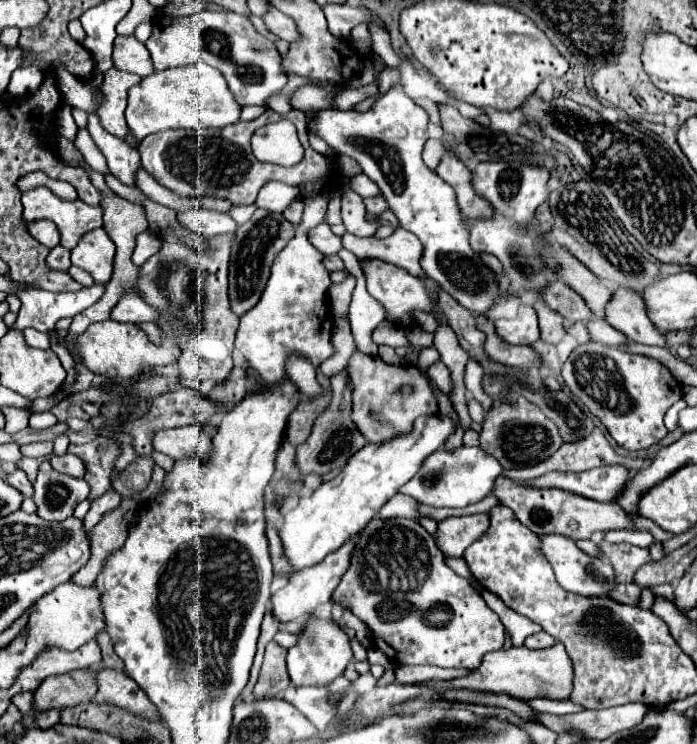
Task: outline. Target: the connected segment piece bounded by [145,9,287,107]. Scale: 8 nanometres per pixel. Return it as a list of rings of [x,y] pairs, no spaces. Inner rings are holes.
[[[199,11],[189,17],[161,15],[153,19],[153,33],[145,47],[151,53],[153,67],[157,71],[169,67],[183,67],[187,63],[209,63],[223,73],[229,91],[237,97],[239,105],[267,105],[267,99],[279,93],[287,85],[287,77],[281,71],[279,51],[273,41],[255,31],[251,21],[237,13]]]

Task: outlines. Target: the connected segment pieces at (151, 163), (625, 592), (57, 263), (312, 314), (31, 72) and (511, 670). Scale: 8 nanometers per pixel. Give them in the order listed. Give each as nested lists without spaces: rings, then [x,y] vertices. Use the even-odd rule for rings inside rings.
[[[267,109],[261,117],[247,121],[247,123],[233,123],[221,129],[167,129],[161,133],[147,135],[139,145],[137,151],[141,155],[141,167],[163,187],[175,191],[181,197],[221,197],[231,201],[233,205],[251,205],[265,181],[281,181],[289,185],[301,185],[309,179],[319,179],[327,173],[327,159],[321,153],[315,153],[307,139],[307,117],[301,111],[289,111],[289,121],[297,127],[299,139],[303,143],[305,155],[293,167],[281,165],[267,165],[253,157],[249,147],[249,137],[255,129],[269,125],[273,121],[283,119],[273,109]]]
[[[617,585],[611,593],[609,593],[615,601],[621,601],[625,605],[639,605],[639,595],[641,595],[641,589],[637,585]]]
[[[57,245],[55,249],[51,249],[49,257],[47,257],[47,267],[53,271],[69,271],[71,261],[69,261],[69,251],[61,245]]]
[[[321,195],[305,197],[305,213],[297,227],[295,237],[289,245],[275,257],[271,267],[271,277],[259,299],[259,303],[249,309],[239,323],[235,347],[241,349],[249,365],[267,383],[277,383],[285,375],[285,359],[291,351],[297,351],[311,359],[317,367],[321,361],[333,355],[331,347],[331,313],[327,305],[327,289],[331,285],[329,271],[321,265],[323,255],[309,241],[309,231],[325,221],[327,199]]]
[[[27,65],[27,67],[15,69],[13,77],[11,77],[11,83],[7,87],[7,93],[13,95],[13,97],[33,95],[41,81],[43,81],[43,73],[35,65]]]
[[[555,643],[549,649],[529,649],[529,647],[511,647],[511,649],[499,649],[489,655],[485,655],[479,669],[471,671],[467,677],[451,679],[451,681],[427,681],[423,685],[429,687],[467,687],[467,689],[479,689],[479,691],[493,691],[493,693],[507,693],[517,699],[529,699],[529,697],[547,697],[547,699],[569,699],[569,693],[573,691],[573,661],[567,657],[567,651],[561,643]]]

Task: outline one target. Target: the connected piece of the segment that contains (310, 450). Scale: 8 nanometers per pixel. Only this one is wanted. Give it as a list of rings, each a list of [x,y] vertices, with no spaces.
[[[343,369],[341,373],[331,377],[331,389],[333,389],[333,397],[331,397],[327,409],[317,417],[309,439],[297,447],[297,467],[303,473],[325,475],[329,471],[335,471],[335,469],[343,467],[345,461],[367,443],[351,419],[351,407],[353,407],[353,393],[351,391],[353,391],[353,387],[351,387],[347,369]]]

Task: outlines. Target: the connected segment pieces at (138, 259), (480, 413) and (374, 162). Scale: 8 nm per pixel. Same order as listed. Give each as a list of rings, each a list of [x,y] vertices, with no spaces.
[[[143,231],[137,237],[137,247],[133,251],[133,263],[143,265],[151,255],[155,255],[161,249],[161,237],[155,231]]]
[[[469,397],[469,399],[467,399],[467,407],[469,407],[469,415],[471,415],[471,419],[473,419],[475,423],[483,423],[485,411],[483,411],[483,407],[479,405],[479,401],[475,401],[473,397]]]
[[[401,85],[381,95],[373,109],[365,113],[355,109],[321,109],[309,119],[309,133],[321,137],[337,155],[353,157],[363,173],[377,183],[401,227],[419,237],[423,243],[423,271],[465,309],[477,315],[487,315],[503,297],[509,297],[509,283],[503,281],[503,277],[497,277],[471,249],[469,227],[453,189],[423,163],[421,151],[427,141],[425,127],[425,109],[407,97]]]

